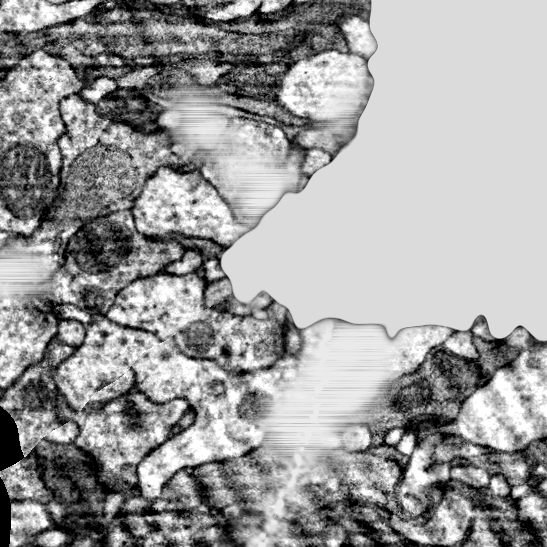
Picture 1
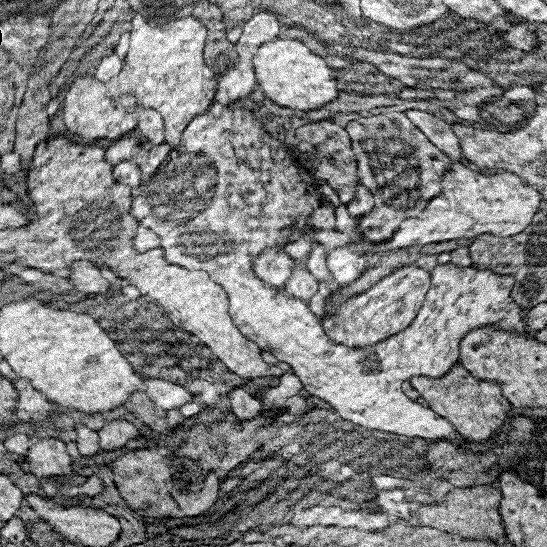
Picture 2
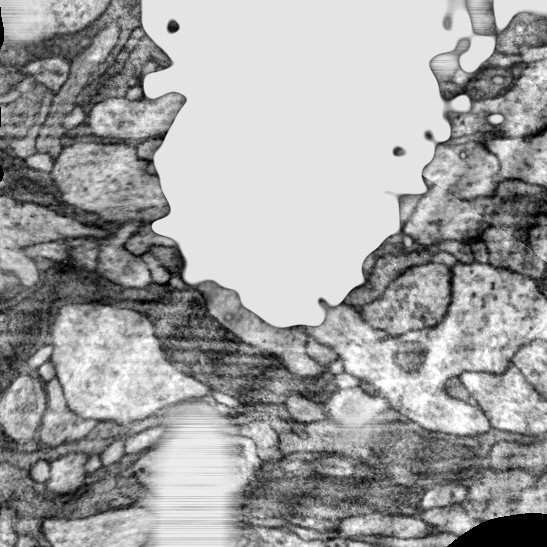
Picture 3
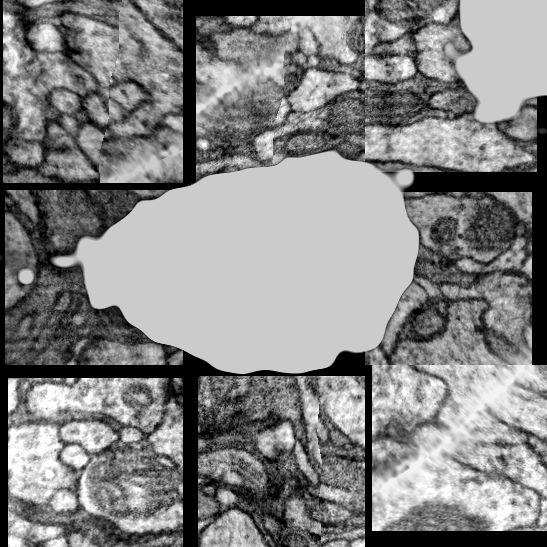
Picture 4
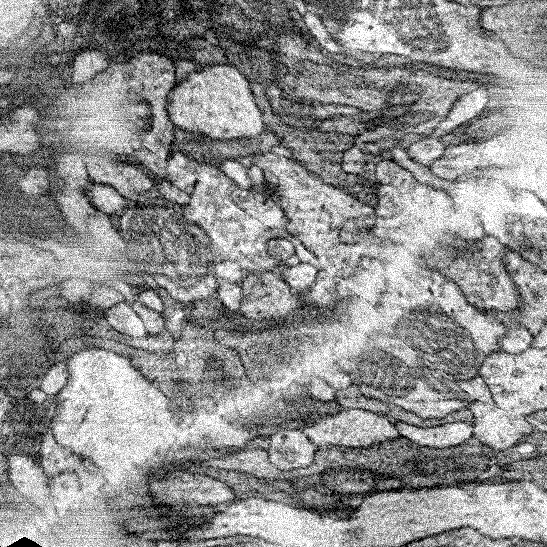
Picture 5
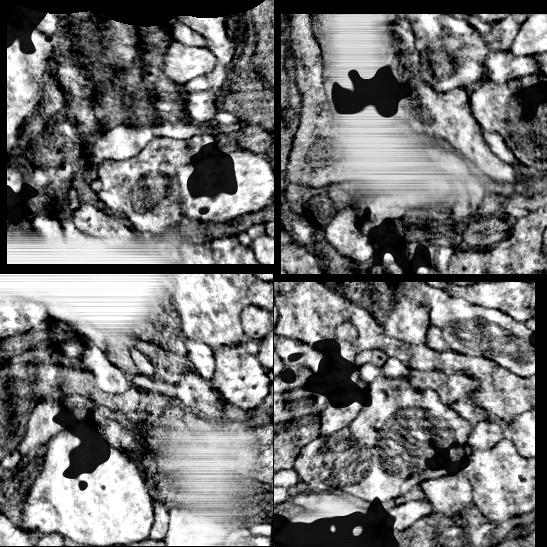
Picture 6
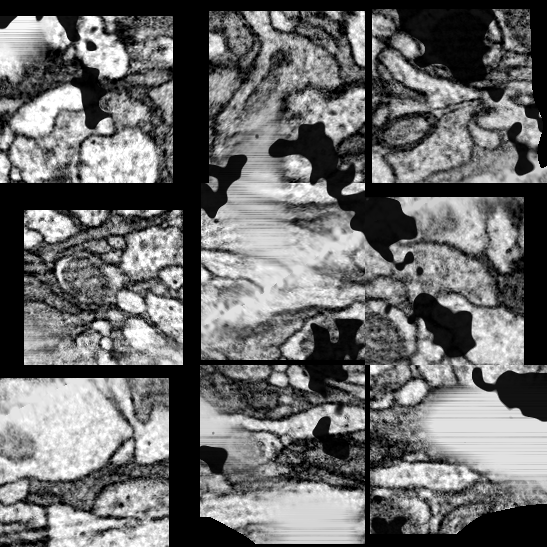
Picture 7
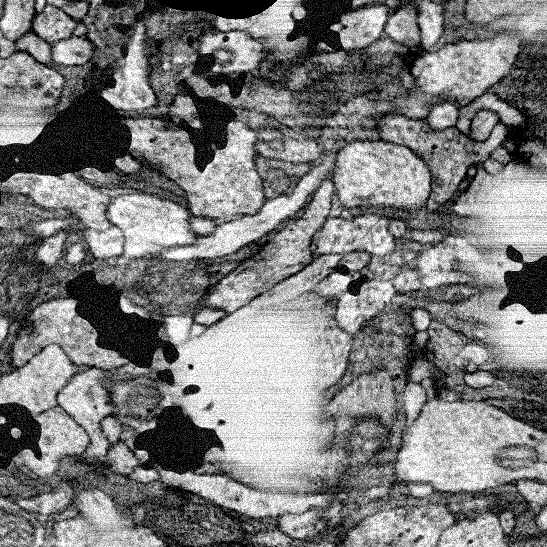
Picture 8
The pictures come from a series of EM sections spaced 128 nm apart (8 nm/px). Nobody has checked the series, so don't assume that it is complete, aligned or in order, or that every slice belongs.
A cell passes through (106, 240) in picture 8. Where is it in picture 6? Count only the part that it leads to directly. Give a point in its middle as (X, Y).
(515, 298)

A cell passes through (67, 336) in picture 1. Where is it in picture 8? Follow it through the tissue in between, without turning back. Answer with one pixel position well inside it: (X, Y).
(86, 401)

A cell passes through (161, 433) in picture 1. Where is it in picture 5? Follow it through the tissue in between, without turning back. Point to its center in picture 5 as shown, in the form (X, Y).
(500, 422)

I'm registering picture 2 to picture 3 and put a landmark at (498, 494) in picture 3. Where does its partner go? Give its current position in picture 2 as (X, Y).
(453, 495)

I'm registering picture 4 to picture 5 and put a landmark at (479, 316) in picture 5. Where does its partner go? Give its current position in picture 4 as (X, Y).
(498, 493)

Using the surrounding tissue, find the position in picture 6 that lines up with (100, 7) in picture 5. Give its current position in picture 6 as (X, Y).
(123, 89)

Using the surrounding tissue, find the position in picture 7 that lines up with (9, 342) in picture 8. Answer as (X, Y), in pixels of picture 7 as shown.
(483, 276)

